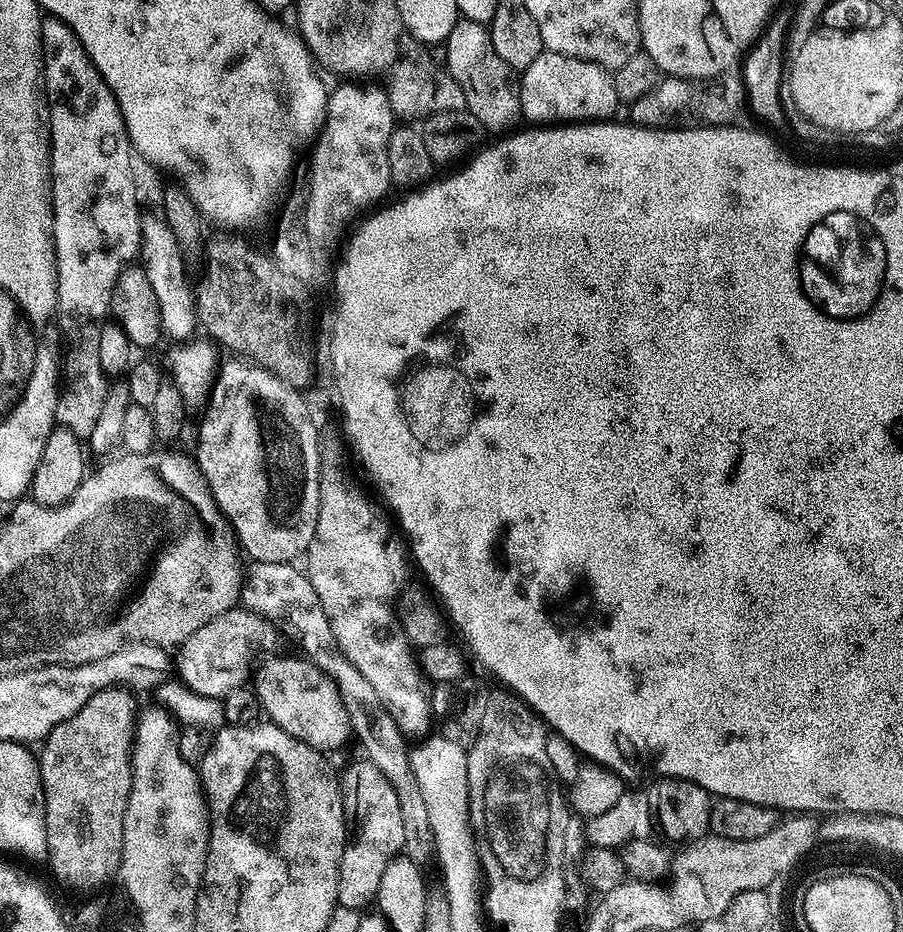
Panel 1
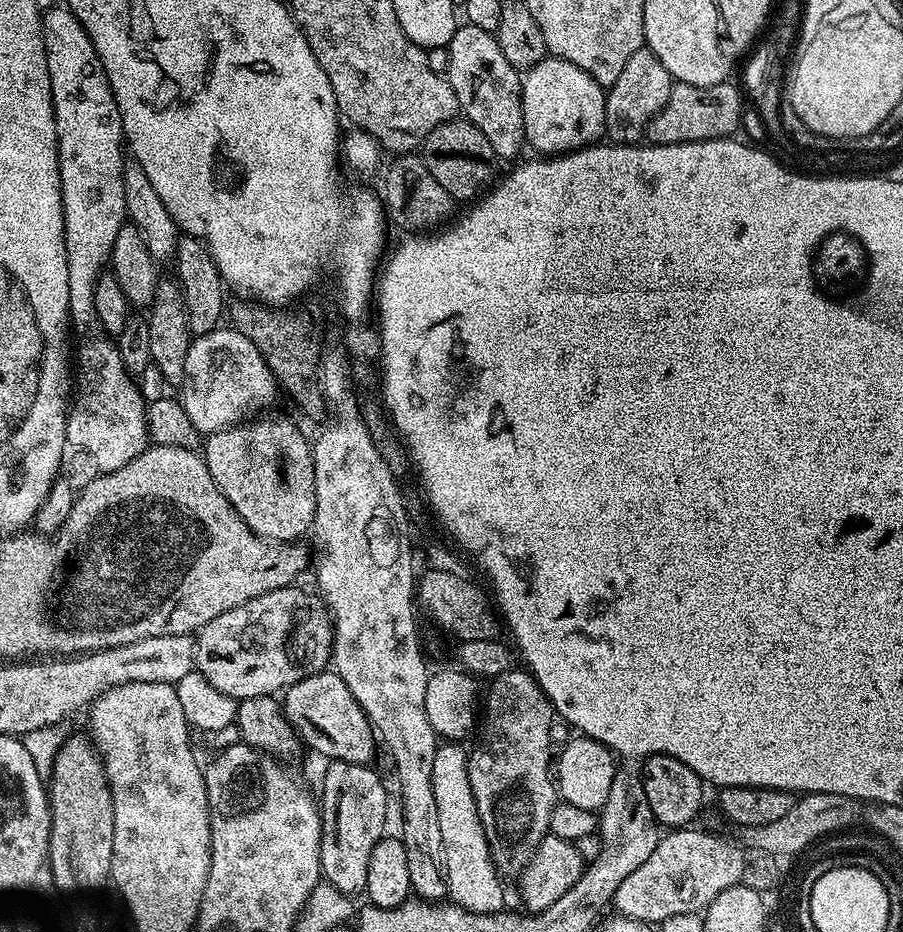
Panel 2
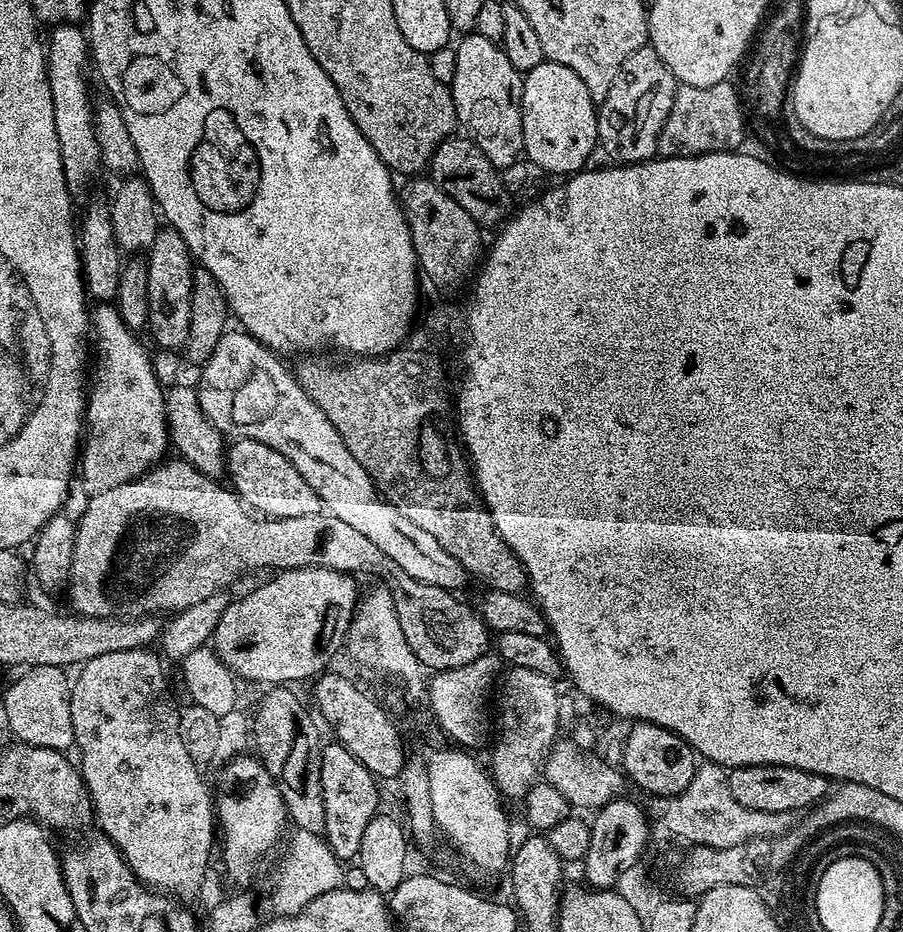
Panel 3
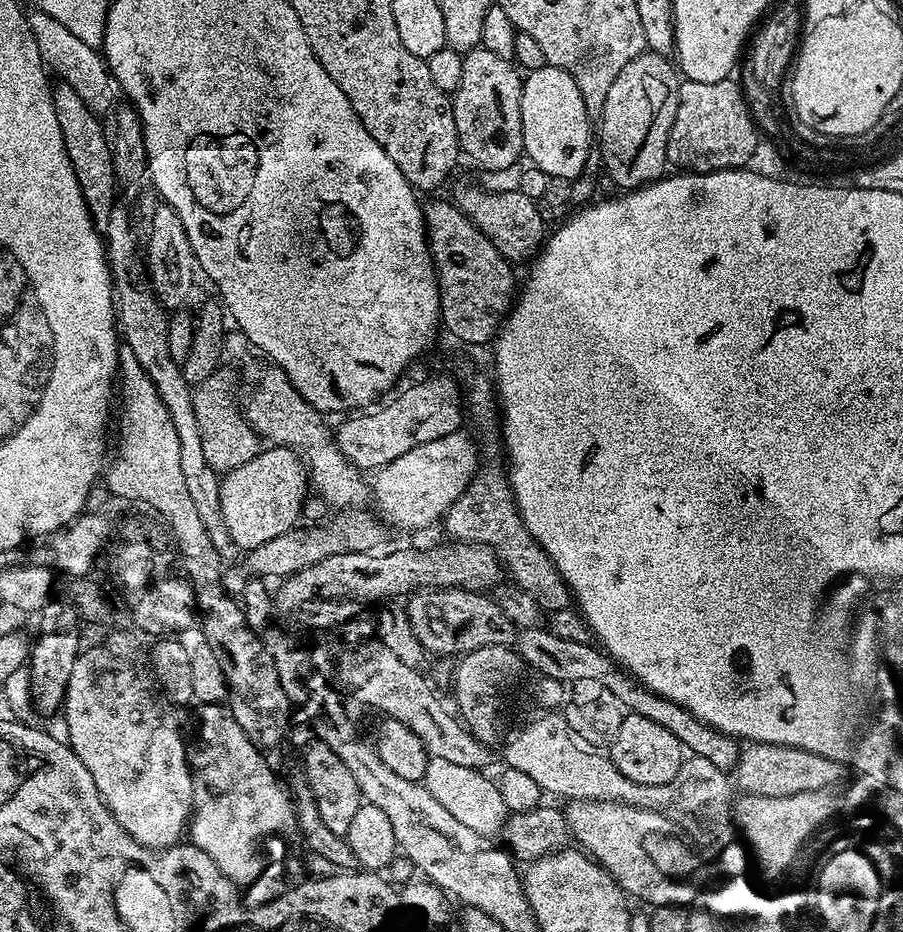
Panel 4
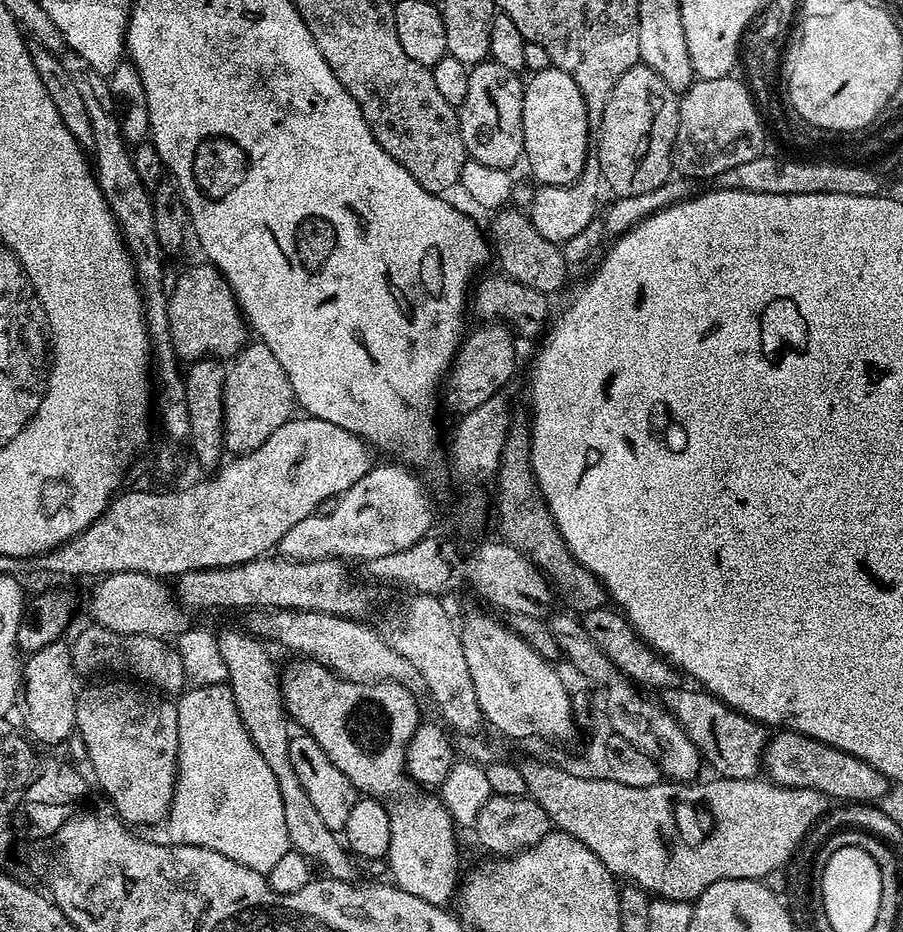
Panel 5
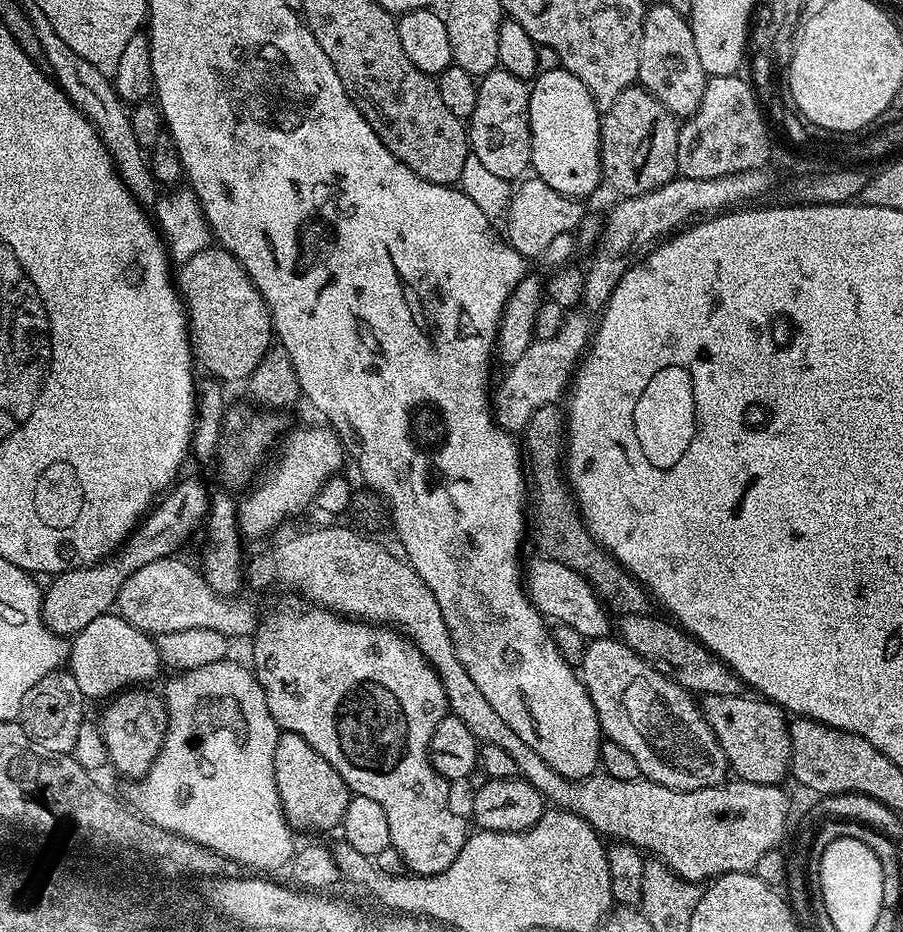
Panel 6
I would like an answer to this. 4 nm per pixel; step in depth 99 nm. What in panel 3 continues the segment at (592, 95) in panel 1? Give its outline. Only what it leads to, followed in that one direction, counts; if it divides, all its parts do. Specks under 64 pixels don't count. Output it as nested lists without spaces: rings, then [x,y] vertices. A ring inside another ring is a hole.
[[[551,62],[534,66],[534,70],[524,76],[524,93],[520,103],[523,155],[544,172],[575,174],[581,171],[589,163],[587,160],[591,158],[592,151],[598,148],[597,111],[598,105],[590,98],[586,82],[582,82],[574,70]]]

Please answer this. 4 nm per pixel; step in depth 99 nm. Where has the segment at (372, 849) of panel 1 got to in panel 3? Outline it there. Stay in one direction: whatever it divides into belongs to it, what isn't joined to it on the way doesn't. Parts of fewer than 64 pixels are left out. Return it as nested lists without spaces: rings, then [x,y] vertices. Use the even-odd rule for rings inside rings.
[[[338,742],[325,743],[320,749],[320,773],[322,774],[322,802],[324,803],[324,834],[330,850],[342,862],[355,861],[360,855],[366,826],[378,814],[380,792],[376,789],[377,777],[350,750]]]

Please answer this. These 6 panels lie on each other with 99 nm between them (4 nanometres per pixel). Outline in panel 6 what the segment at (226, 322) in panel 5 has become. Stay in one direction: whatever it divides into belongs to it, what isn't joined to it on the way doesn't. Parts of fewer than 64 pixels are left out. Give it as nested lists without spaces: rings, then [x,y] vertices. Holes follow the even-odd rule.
[[[211,246],[177,271],[176,285],[188,313],[193,355],[220,382],[247,381],[274,344],[272,316],[246,270],[225,248]]]

